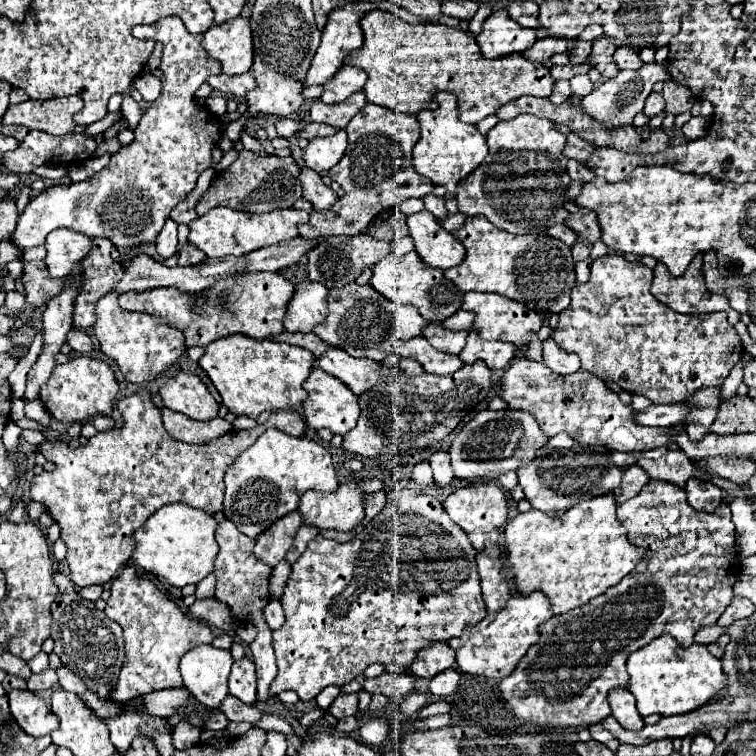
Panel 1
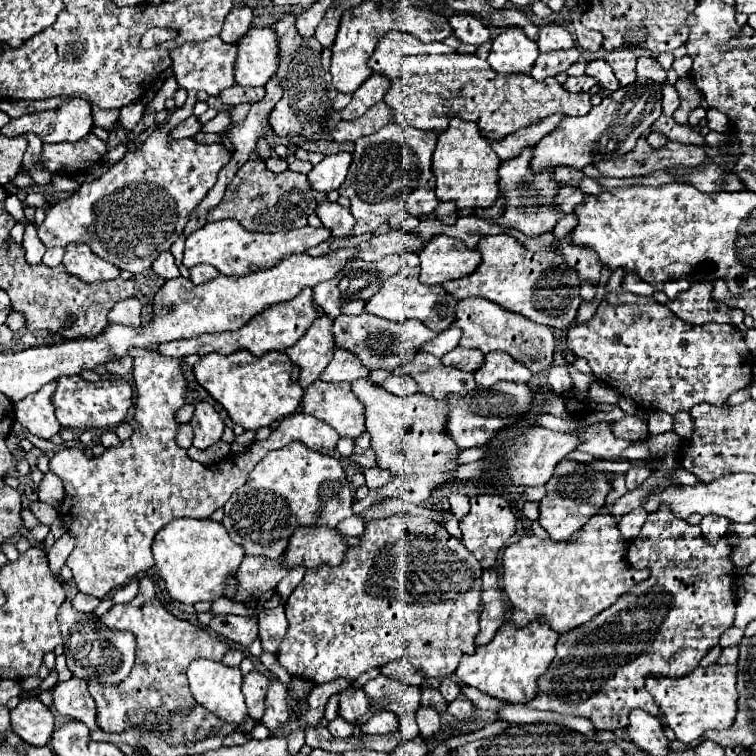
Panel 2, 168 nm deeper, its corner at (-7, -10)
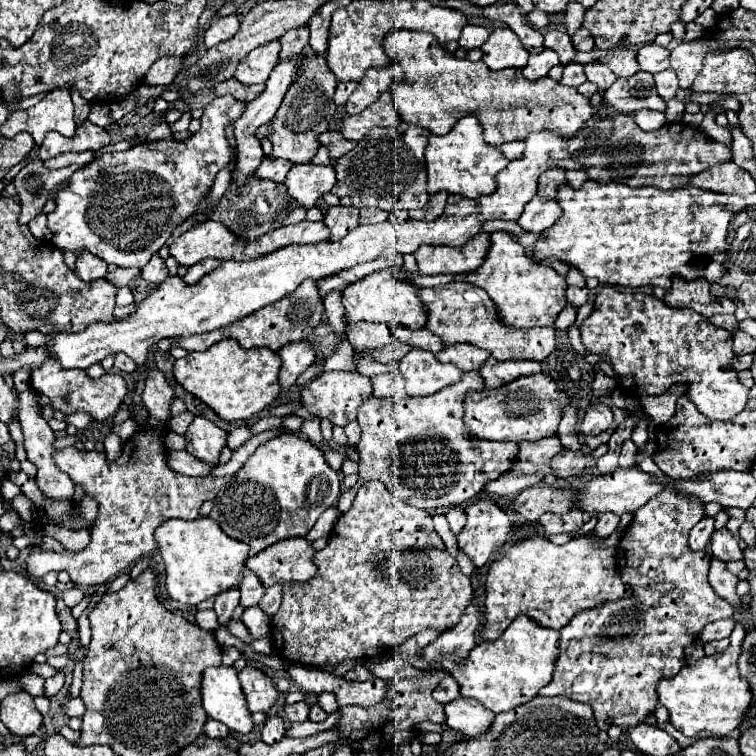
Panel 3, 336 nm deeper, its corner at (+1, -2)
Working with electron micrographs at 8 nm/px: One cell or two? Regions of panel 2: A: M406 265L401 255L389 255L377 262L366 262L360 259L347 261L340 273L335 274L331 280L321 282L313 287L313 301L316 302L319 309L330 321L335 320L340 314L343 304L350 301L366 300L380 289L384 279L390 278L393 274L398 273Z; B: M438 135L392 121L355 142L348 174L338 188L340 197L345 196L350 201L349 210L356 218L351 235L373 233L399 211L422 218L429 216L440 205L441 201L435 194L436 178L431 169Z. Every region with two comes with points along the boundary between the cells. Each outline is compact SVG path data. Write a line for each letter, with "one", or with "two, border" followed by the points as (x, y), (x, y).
A: one
B: one

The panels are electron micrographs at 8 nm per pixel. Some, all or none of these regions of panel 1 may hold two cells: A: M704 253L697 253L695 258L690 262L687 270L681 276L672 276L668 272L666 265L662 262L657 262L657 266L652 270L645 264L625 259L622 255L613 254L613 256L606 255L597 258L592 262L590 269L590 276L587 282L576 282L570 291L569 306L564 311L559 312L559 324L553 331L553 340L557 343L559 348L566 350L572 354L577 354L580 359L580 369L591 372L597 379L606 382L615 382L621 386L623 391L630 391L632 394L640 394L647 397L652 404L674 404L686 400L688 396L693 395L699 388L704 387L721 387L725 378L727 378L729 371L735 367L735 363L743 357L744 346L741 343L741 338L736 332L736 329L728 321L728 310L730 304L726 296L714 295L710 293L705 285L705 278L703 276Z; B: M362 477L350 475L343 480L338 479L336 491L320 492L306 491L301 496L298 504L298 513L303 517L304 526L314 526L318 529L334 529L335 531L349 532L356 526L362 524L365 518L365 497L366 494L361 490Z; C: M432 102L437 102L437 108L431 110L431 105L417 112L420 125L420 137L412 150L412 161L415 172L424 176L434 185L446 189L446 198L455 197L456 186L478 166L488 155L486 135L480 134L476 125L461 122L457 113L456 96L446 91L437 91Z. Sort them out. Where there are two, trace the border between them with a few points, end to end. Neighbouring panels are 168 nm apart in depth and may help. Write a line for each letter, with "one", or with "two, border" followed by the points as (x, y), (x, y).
A: two, border (653, 270), (649, 290), (662, 303), (677, 312), (691, 314), (724, 310), (727, 313)
B: one
C: one

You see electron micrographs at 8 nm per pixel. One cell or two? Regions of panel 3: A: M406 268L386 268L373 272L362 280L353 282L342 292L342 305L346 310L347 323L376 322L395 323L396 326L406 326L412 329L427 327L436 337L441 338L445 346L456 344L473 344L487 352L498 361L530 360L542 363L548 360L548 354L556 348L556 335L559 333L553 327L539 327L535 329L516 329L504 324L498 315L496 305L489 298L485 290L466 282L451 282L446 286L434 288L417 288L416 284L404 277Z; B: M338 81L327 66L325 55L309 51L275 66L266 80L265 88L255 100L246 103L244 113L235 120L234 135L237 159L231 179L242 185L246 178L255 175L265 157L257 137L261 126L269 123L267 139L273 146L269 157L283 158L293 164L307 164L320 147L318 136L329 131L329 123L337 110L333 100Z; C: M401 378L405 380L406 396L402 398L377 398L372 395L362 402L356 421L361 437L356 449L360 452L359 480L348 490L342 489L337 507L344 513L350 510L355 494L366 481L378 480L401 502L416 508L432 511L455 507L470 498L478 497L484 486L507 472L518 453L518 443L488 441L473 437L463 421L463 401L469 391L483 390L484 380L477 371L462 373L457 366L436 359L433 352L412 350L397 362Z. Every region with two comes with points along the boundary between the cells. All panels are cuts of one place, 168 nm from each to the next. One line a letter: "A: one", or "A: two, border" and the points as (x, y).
A: two, border (419, 289), (418, 296), (427, 310), (426, 326)
B: two, border (301, 55), (298, 58), (295, 78), (289, 84), (280, 105), (269, 123)
C: two, border (463, 373), (458, 381), (438, 392), (427, 396), (406, 395)

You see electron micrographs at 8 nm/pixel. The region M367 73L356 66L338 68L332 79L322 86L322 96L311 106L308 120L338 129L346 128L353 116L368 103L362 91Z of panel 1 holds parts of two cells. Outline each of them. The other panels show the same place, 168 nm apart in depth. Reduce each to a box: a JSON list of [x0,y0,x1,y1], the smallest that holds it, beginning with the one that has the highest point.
[[321,65,367,104],[308,91,367,129]]

